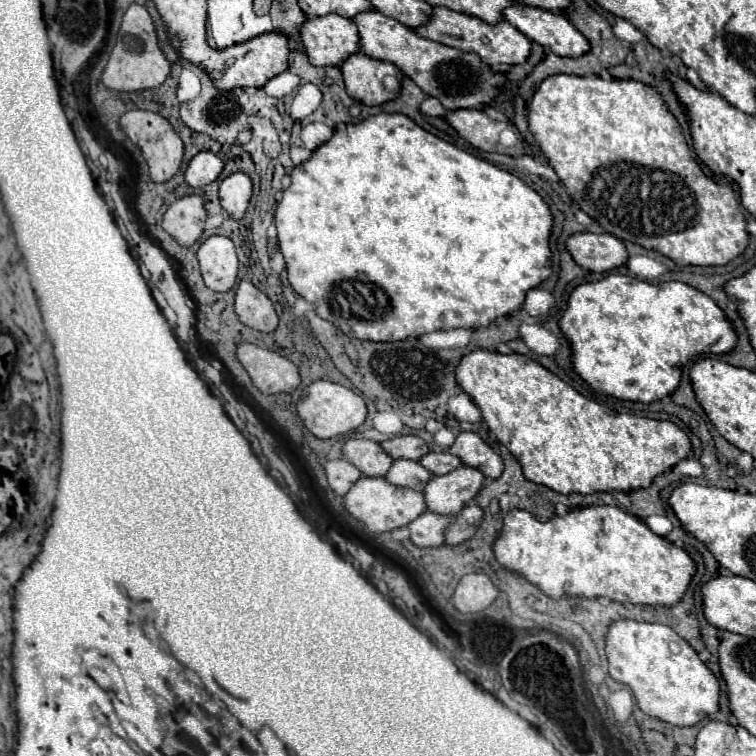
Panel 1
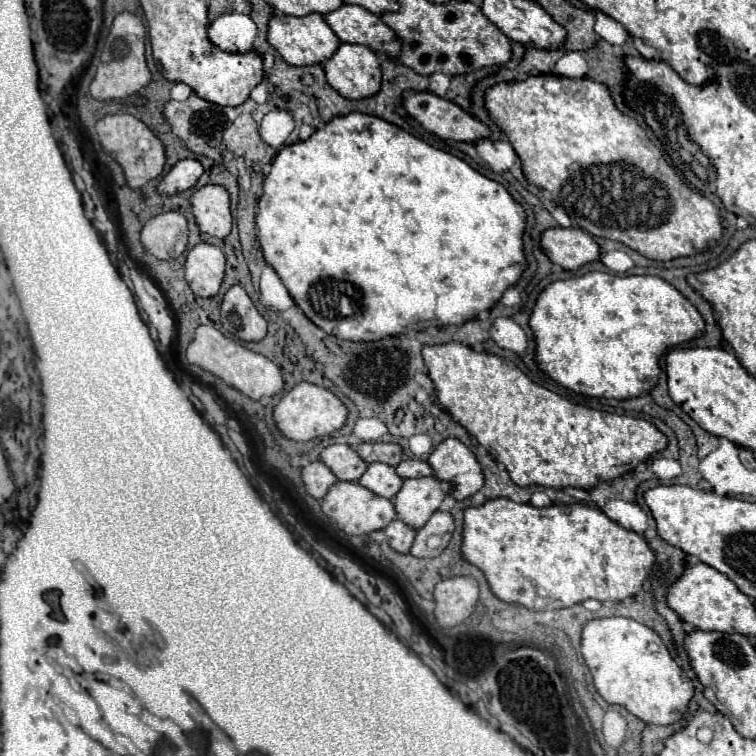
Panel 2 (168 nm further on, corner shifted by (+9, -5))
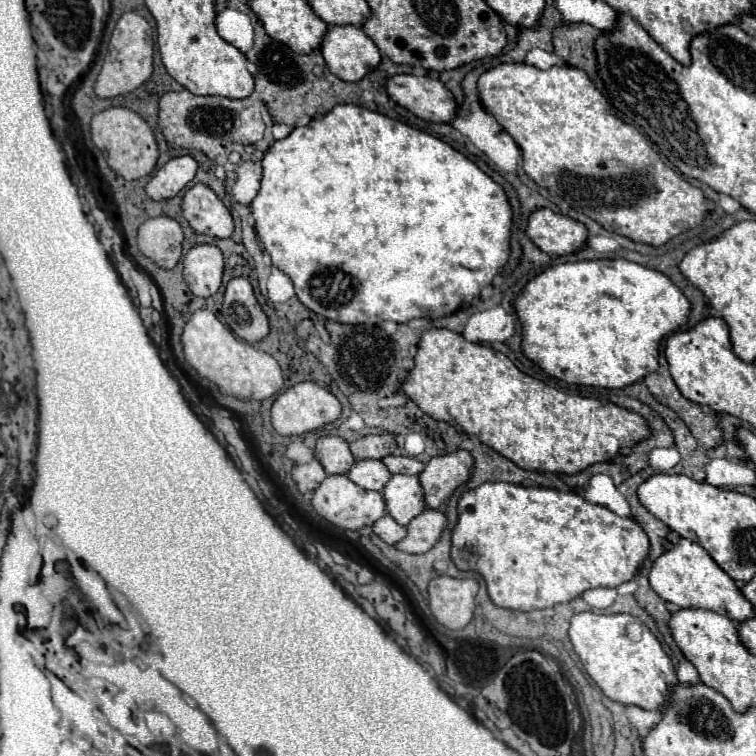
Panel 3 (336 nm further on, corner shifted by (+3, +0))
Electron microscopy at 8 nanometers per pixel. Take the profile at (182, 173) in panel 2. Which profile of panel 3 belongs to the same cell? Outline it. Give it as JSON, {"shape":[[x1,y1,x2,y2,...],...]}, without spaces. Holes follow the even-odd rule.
{"shape":[[182,155,182,157,170,159,148,181,146,193,152,199,156,199,156,201,160,201,160,199,172,199,178,191,182,191,194,179,196,171,198,171,198,163,190,155]]}

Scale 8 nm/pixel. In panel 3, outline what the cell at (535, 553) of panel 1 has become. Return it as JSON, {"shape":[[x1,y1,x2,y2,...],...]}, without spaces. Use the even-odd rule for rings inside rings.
{"shape":[[482,483,458,501,460,517,452,531,452,559,462,571,476,571,486,579,488,595,498,607,534,611,568,603,594,587,620,587,632,581,648,557,650,541,644,529,628,517,586,501,578,493,512,483]]}

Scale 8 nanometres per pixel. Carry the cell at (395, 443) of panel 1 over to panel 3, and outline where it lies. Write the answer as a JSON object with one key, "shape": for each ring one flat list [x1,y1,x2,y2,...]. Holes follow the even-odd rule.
{"shape":[[382,433,382,435,366,435,360,441,350,443,350,449,356,459,384,459,396,453,398,445,392,433]]}

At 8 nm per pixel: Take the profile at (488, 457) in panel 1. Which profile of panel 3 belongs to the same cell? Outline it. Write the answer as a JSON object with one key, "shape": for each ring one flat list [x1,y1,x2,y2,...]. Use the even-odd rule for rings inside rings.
{"shape":[[456,449,446,455,432,457,426,469,420,473,420,485,424,489,424,499,430,509,438,509,456,487,464,485,472,477,474,457,466,449]]}

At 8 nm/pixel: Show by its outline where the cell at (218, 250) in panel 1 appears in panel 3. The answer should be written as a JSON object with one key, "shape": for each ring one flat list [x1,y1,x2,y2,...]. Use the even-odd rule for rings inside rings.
{"shape":[[196,245,184,259,184,281,198,297,214,295,222,285,224,255,216,245]]}

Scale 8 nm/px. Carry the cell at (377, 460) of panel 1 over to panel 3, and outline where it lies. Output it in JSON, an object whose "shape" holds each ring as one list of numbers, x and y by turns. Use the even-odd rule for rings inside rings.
{"shape":[[336,435,320,437,316,443,316,459,322,463,328,475,344,475,356,463,350,445]]}

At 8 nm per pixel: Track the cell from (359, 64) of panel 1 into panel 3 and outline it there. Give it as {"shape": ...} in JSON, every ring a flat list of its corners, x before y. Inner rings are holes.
{"shape":[[340,27,328,29,320,47,328,69,342,81,356,83,378,67,382,55,374,41,360,27]]}

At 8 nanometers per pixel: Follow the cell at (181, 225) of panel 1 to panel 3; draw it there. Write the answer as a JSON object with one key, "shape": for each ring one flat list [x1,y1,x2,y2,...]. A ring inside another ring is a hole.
{"shape":[[160,215,146,219,138,229,138,249,158,267,176,267,182,255,184,231,174,217]]}

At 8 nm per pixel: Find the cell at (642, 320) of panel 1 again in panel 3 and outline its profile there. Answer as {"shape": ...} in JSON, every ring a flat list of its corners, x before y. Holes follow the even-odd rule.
{"shape":[[626,259,574,261,548,267,524,287,514,305,524,325,522,351,528,359,570,385,606,389,626,387,654,373,658,369,660,341,688,323,692,307,688,297,664,273]]}

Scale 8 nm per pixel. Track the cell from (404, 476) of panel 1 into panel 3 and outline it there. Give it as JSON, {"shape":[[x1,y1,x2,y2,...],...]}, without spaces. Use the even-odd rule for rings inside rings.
{"shape":[[366,459,366,461,358,461,352,467,352,471,348,471,348,477,364,489,382,491,386,487,386,483,392,479,392,473,388,471,388,467,382,461]]}

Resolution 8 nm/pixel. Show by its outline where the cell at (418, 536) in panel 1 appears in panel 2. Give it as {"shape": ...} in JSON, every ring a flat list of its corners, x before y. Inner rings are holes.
{"shape":[[392,520,382,532,388,536,390,548,396,552,402,552,402,554,408,554,410,546,414,542,414,536,416,536,416,530,406,526,402,520]]}

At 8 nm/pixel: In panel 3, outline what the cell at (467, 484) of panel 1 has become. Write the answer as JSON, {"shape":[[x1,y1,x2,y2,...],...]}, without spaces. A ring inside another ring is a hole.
{"shape":[[394,475,388,481,388,487,384,487,382,495,386,499,388,513,400,525,408,525,414,517,426,511,424,491,414,475]]}

